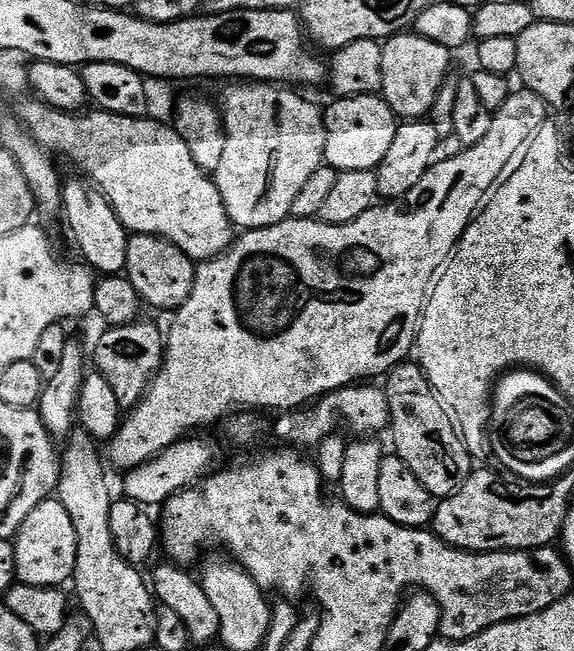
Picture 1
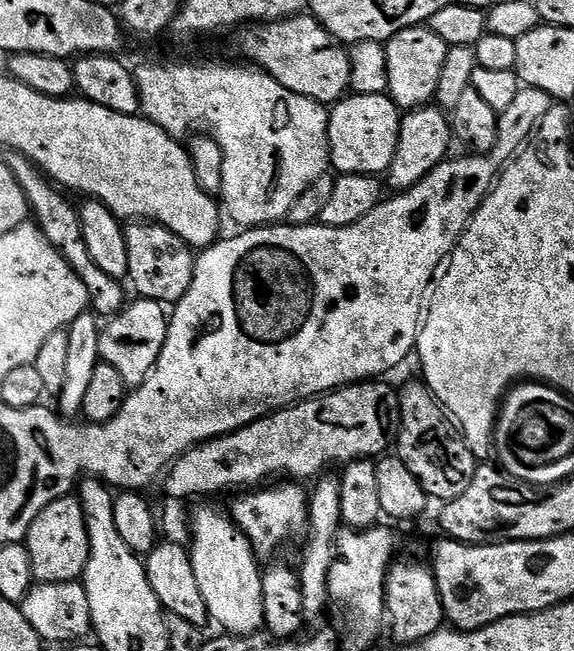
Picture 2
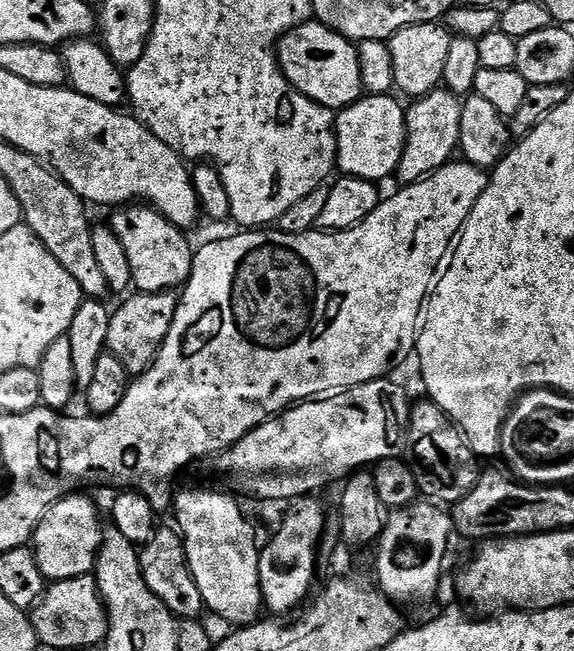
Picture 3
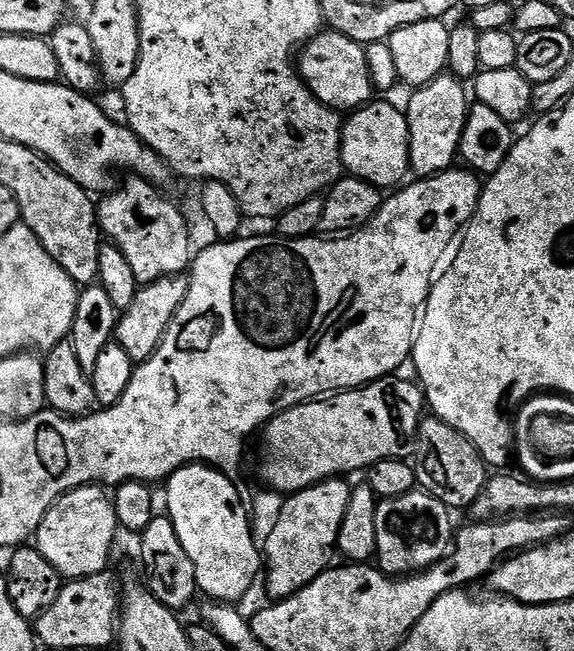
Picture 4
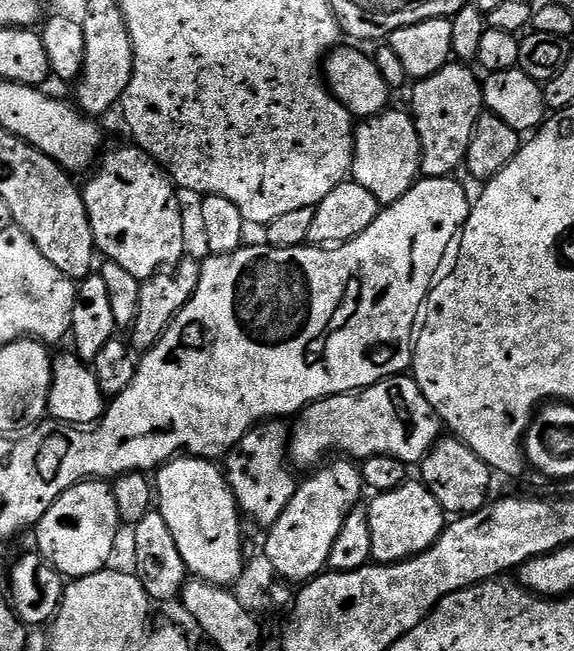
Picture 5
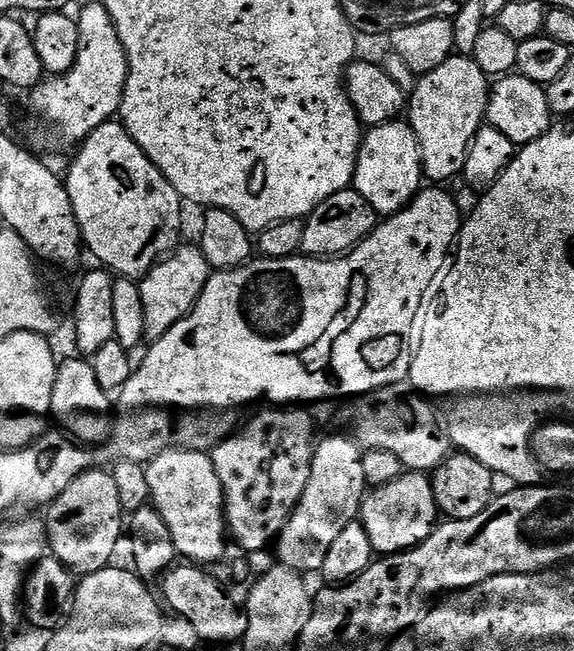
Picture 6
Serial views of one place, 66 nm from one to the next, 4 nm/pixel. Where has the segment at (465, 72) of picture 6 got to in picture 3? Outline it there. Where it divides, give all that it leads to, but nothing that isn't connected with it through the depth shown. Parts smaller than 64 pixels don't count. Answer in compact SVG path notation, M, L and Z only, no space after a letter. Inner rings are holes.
M437 90L413 99L407 105L404 121L408 137L404 140L404 153L395 174L395 179L401 180L399 182L401 185L415 184L416 181L423 180L425 176L431 176L453 159L460 142L461 103L461 97L457 93Z

